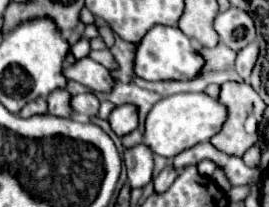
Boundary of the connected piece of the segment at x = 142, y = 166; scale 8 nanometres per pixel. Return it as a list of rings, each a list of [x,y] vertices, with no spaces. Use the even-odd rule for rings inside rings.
[[[138,143],[126,149],[122,157],[128,169],[128,181],[132,187],[144,187],[152,181],[152,169],[154,169],[152,151],[144,143]]]

